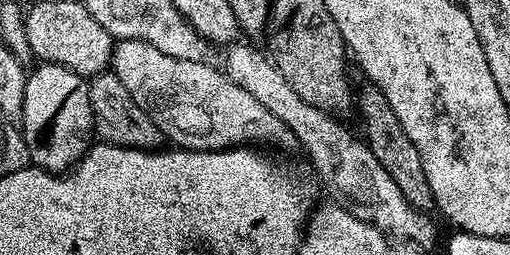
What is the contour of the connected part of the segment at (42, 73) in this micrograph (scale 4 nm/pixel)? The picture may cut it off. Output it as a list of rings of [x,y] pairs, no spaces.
[[[39,63],[36,66],[23,82],[21,132],[34,168],[65,173],[78,165],[93,144],[95,116],[89,103],[89,84],[81,75],[60,65]]]

